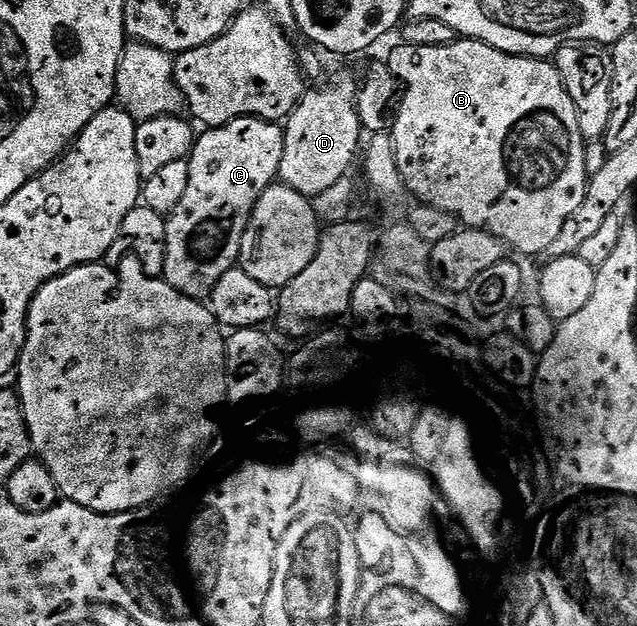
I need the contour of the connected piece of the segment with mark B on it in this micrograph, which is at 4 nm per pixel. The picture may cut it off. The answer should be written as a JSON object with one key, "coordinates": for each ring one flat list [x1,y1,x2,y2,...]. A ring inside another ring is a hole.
{"coordinates":[[463,37,457,38,456,42,450,45,400,47,392,56,387,56,386,62,402,84,402,94,399,96,398,106,394,111,394,122,391,124,390,134,394,153,398,157,398,169,402,173,409,192,413,196,416,194,415,198,421,203,454,213,460,218,465,228,489,231,491,235,499,235,505,244,511,248,513,246,524,255,543,256,544,251,550,249,550,244,562,233,562,227,566,225,574,209,582,205,588,192,590,178,586,165,587,142,582,133,582,125,578,125,578,109,558,73,555,62,548,59,531,59,529,55,511,55,477,39]]}

